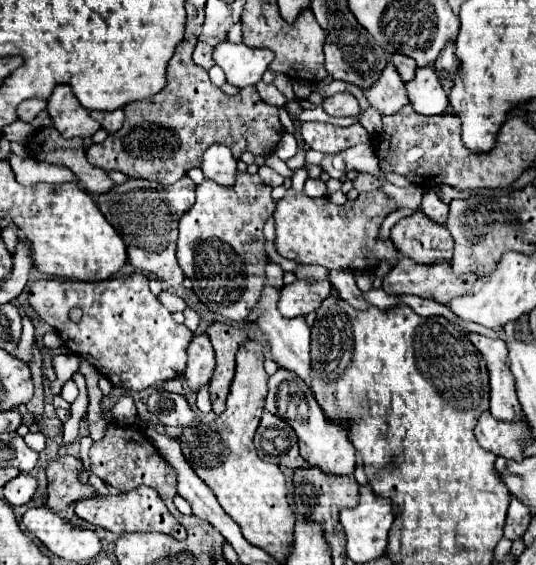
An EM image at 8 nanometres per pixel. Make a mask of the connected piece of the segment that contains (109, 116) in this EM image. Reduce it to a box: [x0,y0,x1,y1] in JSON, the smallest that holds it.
[90,109,124,133]

